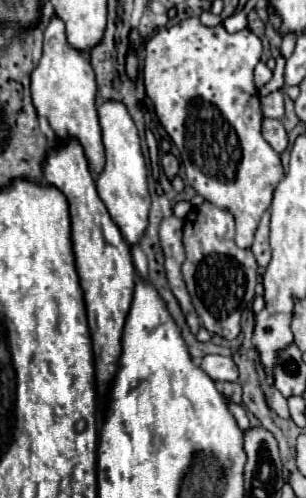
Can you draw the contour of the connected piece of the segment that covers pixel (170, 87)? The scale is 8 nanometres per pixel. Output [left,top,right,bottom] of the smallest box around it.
[143,17,285,247]

